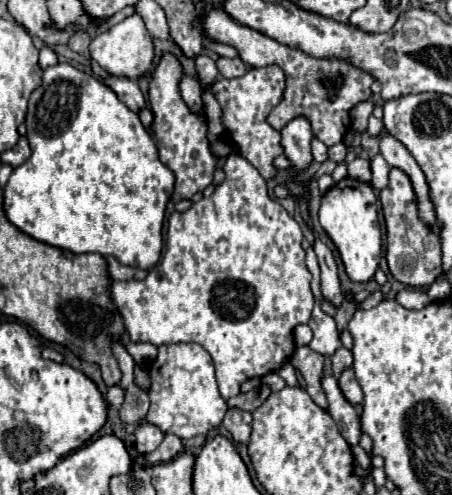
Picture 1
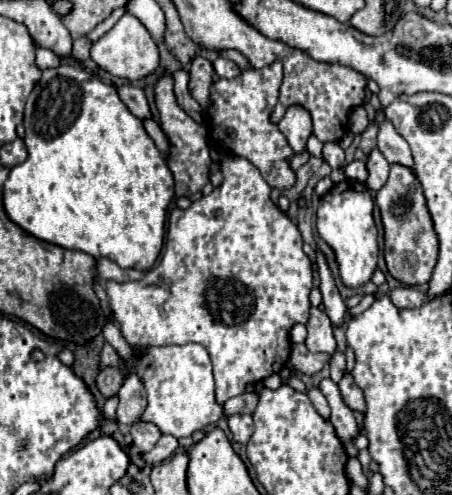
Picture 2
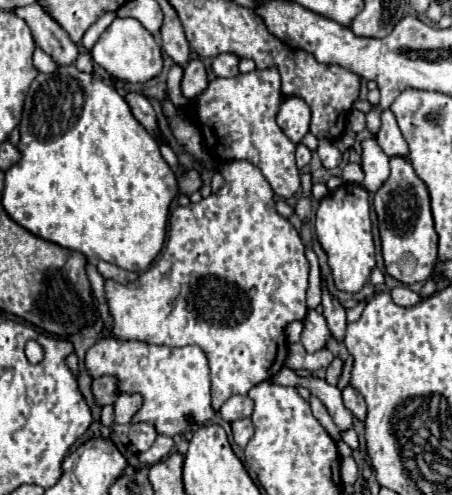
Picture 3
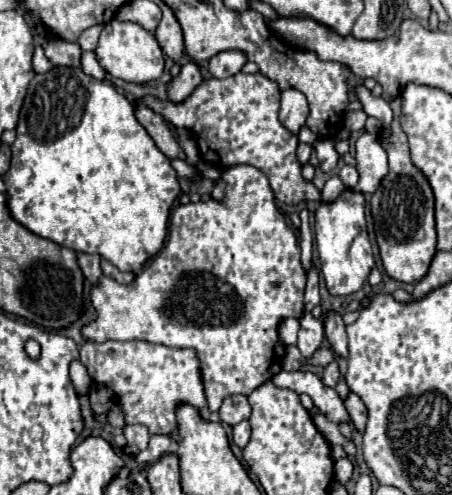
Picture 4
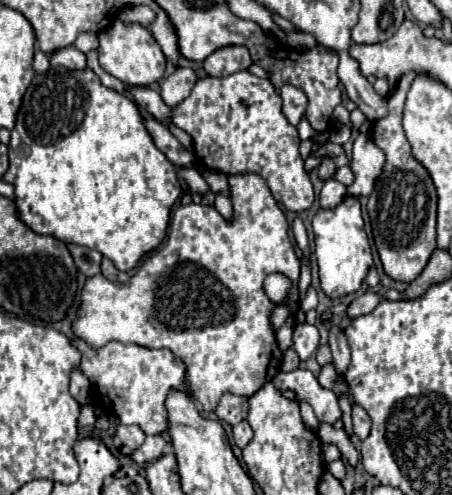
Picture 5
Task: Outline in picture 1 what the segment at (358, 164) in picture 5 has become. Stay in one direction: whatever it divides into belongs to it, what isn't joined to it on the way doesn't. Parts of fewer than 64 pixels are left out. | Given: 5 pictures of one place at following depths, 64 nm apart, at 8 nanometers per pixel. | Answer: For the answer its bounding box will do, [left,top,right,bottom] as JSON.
[370,154,390,190]

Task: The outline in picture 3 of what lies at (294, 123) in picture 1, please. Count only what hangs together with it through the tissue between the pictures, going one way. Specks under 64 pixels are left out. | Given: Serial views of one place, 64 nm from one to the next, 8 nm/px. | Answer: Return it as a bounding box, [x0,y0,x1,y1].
[278,96,310,144]

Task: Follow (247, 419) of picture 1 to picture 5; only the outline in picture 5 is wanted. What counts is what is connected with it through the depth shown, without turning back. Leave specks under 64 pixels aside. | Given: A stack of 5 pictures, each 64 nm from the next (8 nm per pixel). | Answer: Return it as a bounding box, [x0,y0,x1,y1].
[234,420,252,448]

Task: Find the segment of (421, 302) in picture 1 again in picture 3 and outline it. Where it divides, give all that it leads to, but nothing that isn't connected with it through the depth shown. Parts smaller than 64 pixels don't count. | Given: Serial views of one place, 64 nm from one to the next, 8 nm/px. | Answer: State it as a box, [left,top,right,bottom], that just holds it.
[390,286,422,306]

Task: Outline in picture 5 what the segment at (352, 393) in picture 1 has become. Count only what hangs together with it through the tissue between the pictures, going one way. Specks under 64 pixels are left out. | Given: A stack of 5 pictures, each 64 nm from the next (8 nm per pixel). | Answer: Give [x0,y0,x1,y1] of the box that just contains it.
[352,404,372,440]

